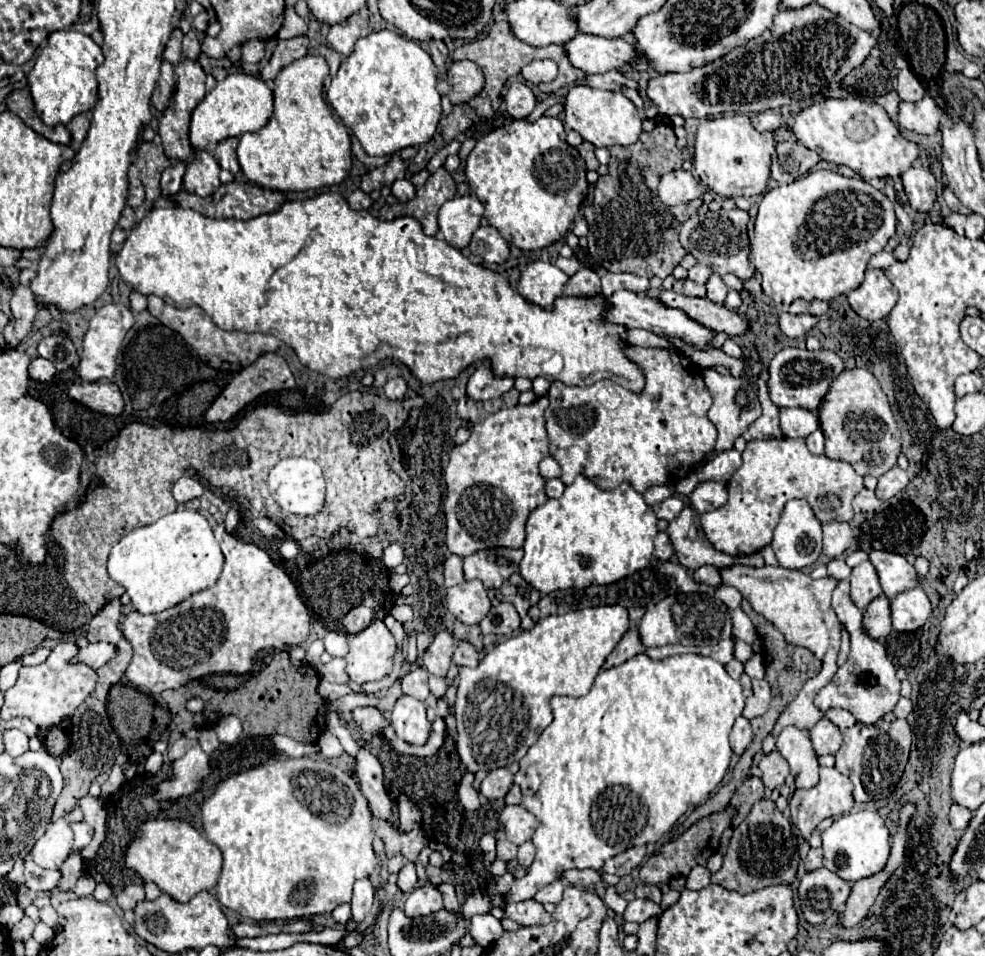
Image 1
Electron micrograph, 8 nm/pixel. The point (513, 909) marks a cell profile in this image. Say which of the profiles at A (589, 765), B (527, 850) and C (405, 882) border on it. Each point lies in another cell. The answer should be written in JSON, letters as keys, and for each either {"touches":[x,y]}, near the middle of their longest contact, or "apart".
{"A":{"touches":[519,901]},"B":"apart","C":"apart"}

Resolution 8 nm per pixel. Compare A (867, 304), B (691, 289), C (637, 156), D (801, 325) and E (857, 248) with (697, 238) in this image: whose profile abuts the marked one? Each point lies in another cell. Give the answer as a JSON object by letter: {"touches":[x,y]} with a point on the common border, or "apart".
{"A":"apart","B":"apart","C":{"touches":[679,240]},"D":"apart","E":{"touches":[749,258]}}

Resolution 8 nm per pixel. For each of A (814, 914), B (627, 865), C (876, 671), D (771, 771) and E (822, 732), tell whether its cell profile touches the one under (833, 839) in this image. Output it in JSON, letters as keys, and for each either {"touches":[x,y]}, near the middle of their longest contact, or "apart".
{"A":{"touches":[836,874]},"B":"apart","C":"apart","D":"apart","E":"apart"}

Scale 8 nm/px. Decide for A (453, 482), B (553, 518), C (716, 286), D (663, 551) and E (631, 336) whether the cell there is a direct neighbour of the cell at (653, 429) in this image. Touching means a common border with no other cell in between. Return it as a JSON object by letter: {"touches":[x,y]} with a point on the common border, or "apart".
{"A":{"touches":[545,424]},"B":{"touches":[605,488]},"C":"apart","D":"apart","E":{"touches":[649,346]}}

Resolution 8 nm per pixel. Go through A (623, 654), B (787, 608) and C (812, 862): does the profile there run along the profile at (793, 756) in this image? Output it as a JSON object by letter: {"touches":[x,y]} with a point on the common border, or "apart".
{"A":"apart","B":{"touches":[791,725]},"C":"apart"}

